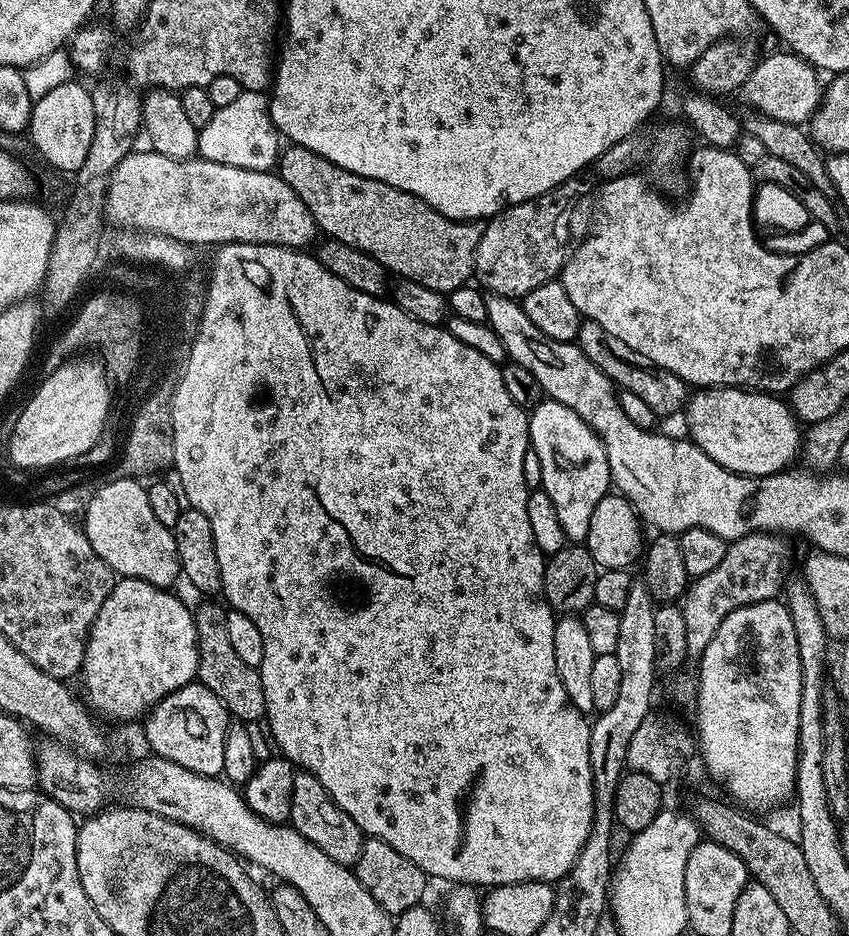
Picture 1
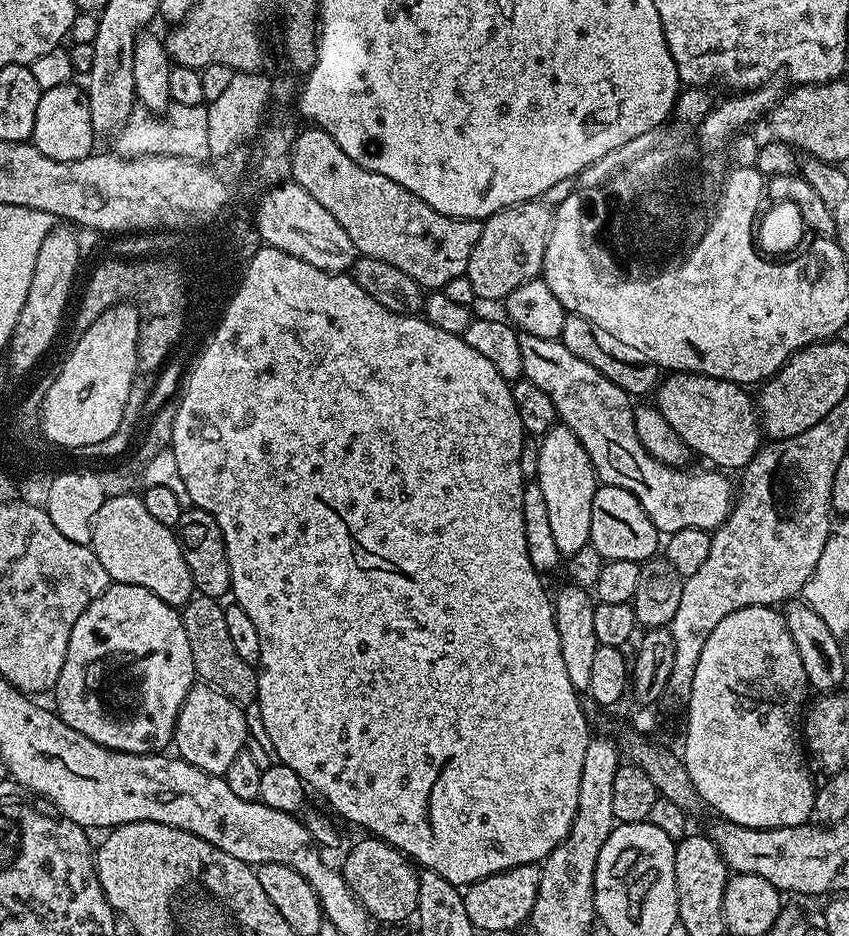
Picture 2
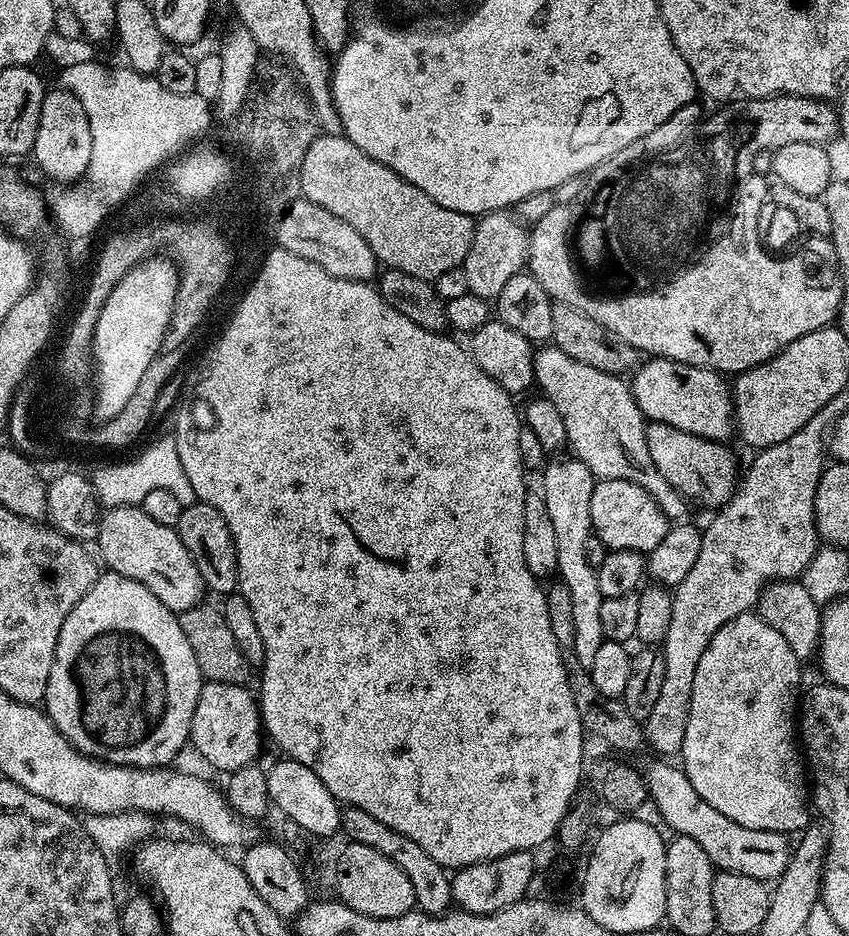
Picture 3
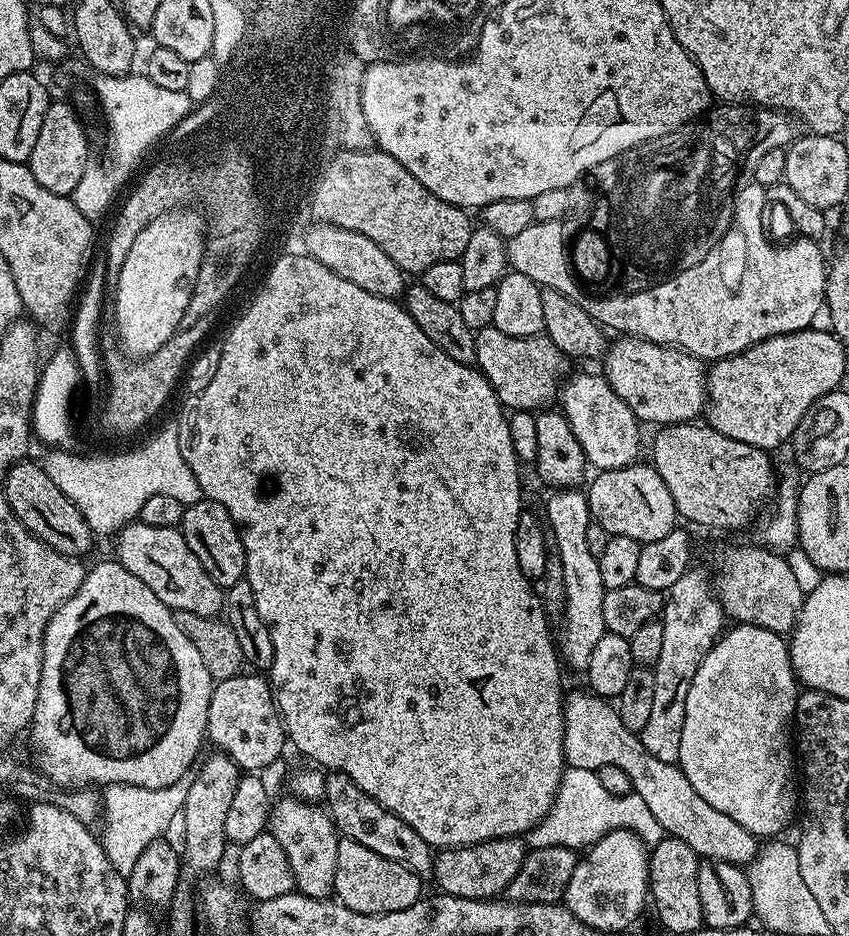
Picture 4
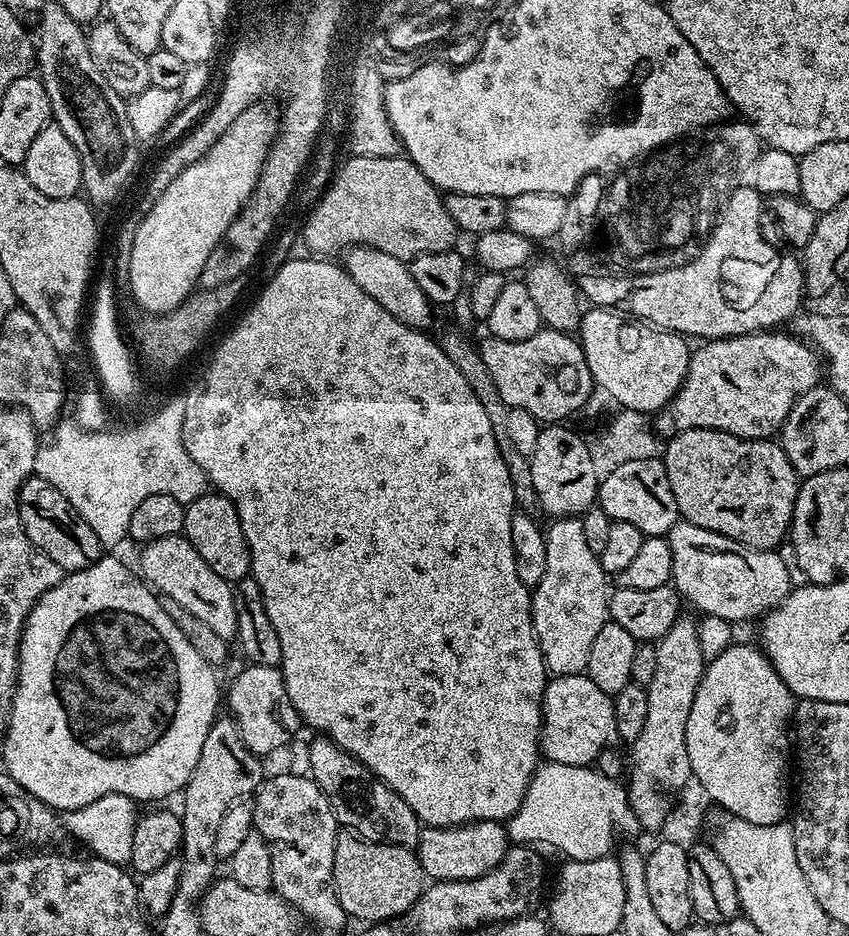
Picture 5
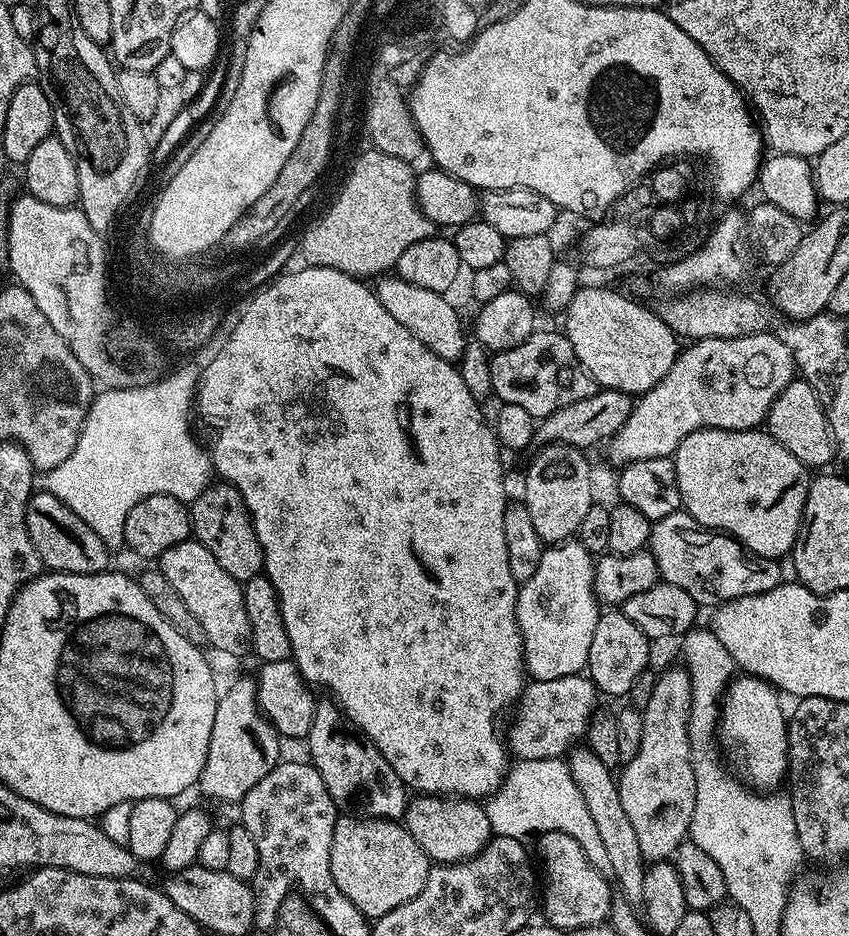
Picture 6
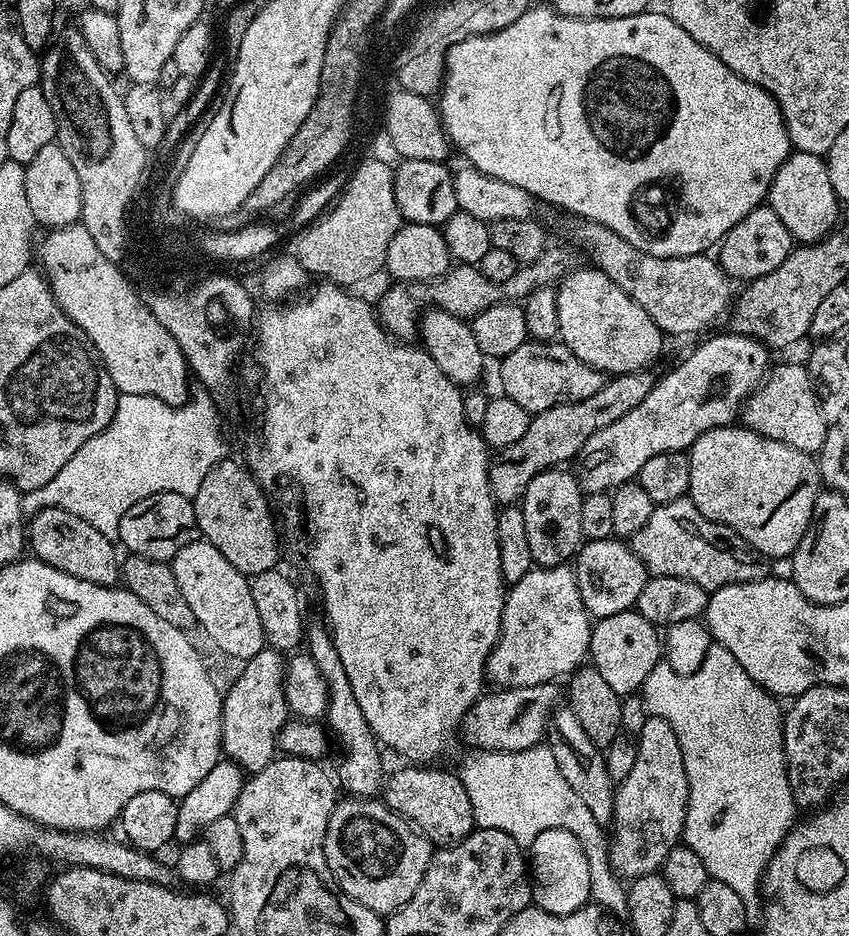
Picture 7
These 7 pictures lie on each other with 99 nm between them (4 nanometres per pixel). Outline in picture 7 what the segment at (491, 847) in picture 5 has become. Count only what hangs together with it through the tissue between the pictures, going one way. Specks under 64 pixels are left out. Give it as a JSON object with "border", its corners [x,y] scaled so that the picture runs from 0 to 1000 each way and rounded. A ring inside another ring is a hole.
{"border":[[[476,818],[466,826],[453,832],[450,843],[450,854],[459,865],[469,869],[475,876],[479,876],[491,889],[496,889],[501,895],[514,904],[538,902],[544,895],[549,895],[558,887],[556,862],[554,853],[549,849],[549,840],[544,840],[541,828],[536,824],[522,825],[518,818]]]}

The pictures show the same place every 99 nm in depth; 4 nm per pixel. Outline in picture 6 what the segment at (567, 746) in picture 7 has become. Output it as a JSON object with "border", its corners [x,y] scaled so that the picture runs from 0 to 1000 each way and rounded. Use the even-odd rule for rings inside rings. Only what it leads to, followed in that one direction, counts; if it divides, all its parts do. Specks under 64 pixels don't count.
{"border":[[[691,797],[675,798],[668,804],[667,815],[686,848],[686,857],[690,857],[690,865],[695,865],[695,874],[700,874],[701,885],[722,926],[721,936],[726,944],[730,943],[729,956],[746,968],[756,967],[756,938],[761,920],[756,908],[751,908],[747,881],[742,879],[742,874],[737,874],[737,864],[733,862],[730,840],[722,822],[710,817]]]}

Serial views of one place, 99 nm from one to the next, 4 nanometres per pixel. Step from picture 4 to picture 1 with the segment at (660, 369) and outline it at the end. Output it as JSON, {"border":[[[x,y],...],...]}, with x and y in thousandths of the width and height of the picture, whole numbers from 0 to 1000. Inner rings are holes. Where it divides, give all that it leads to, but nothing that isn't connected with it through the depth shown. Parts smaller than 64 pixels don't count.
{"border":[[[840,412],[824,415],[809,424],[810,462],[820,474],[846,498],[875,509],[894,511],[913,509],[922,503],[938,485],[945,472],[943,458],[933,442],[932,435],[923,432],[918,422],[899,417],[855,415]]]}

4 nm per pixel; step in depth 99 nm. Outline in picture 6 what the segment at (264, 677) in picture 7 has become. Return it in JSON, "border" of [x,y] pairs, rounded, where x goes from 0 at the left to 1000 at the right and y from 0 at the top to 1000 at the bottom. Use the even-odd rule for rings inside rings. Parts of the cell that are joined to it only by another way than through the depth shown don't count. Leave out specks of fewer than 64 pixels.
{"border":[[[296,721],[278,726],[258,740],[252,759],[252,780],[247,780],[247,797],[233,834],[233,843],[245,855],[282,860],[289,848],[299,844],[318,823],[331,815],[332,787],[316,766],[306,760],[302,748],[302,728]]]}

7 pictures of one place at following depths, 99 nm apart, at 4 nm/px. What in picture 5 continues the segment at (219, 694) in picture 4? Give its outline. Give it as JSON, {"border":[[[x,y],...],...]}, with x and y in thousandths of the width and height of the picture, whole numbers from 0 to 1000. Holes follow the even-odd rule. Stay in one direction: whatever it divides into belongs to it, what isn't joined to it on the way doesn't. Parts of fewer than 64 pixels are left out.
{"border":[[[292,709],[266,735],[266,756],[277,769],[285,793],[304,809],[314,810],[324,799],[335,799],[344,791],[344,785],[356,778],[351,759],[337,741],[337,729],[326,712]]]}

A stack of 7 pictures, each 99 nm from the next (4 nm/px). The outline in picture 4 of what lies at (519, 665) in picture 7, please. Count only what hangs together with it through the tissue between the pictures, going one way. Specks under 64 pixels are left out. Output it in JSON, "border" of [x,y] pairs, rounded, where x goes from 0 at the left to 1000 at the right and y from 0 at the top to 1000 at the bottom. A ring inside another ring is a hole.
{"border":[[[655,524],[649,527],[651,530],[645,534],[645,556],[643,551],[643,560],[647,565],[653,568],[653,573],[656,576],[656,588],[657,592],[662,596],[662,605],[664,606],[664,616],[667,618],[667,639],[664,640],[664,644],[662,646],[662,659],[664,658],[664,672],[661,675],[657,675],[657,697],[662,702],[663,708],[665,710],[669,709],[674,714],[683,714],[683,716],[690,716],[695,712],[695,702],[697,696],[700,694],[700,690],[707,683],[710,682],[713,677],[711,666],[709,665],[709,639],[713,635],[713,628],[709,626],[709,613],[704,609],[704,600],[702,599],[702,594],[700,592],[695,592],[695,582],[690,580],[690,566],[693,565],[694,560],[698,559],[697,550],[695,549],[695,545],[693,544],[693,531],[689,529],[687,525],[683,524]]]}

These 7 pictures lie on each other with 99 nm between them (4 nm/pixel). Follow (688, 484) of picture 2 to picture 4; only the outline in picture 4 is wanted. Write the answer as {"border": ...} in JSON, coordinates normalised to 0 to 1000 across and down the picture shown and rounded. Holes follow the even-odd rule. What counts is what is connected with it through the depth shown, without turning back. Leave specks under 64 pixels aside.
{"border":[[[683,397],[680,402],[673,402],[663,407],[657,420],[657,432],[671,451],[671,459],[676,459],[676,468],[681,468],[681,476],[686,476],[694,497],[713,504],[750,495],[755,490],[755,454],[742,434],[737,434],[737,429],[723,421],[718,408],[710,401]]]}

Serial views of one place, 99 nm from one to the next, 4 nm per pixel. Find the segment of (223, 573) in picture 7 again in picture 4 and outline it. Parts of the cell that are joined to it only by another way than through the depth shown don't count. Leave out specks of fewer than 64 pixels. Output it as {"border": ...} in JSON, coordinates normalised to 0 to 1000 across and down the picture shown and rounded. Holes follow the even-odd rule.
{"border":[[[157,558],[143,564],[135,577],[135,597],[153,609],[158,618],[167,618],[167,622],[172,622],[172,626],[186,635],[197,650],[251,660],[260,657],[265,629],[254,625],[252,618],[238,609],[238,600],[233,600],[233,596],[229,596],[229,588],[219,583],[219,575],[211,563],[192,564]]]}

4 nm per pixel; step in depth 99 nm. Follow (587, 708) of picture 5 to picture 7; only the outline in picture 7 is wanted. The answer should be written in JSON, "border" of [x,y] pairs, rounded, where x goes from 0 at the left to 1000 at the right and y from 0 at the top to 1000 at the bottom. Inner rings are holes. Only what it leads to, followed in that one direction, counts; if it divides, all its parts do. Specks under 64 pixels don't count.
{"border":[[[654,730],[614,735],[591,735],[571,738],[549,759],[539,786],[556,801],[568,803],[609,803],[633,798],[642,790],[660,739]]]}

